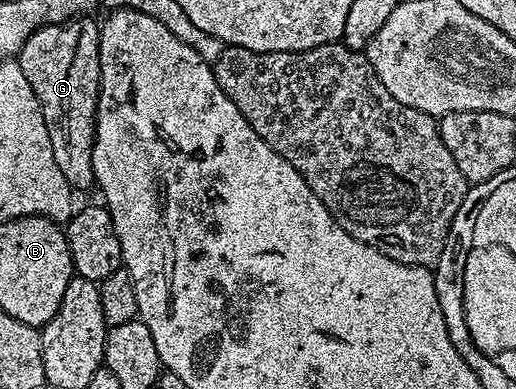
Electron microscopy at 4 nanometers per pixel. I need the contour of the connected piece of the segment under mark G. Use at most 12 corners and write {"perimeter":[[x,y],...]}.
{"perimeter":[[99,21],[46,24],[16,57],[56,166],[95,183]]}

